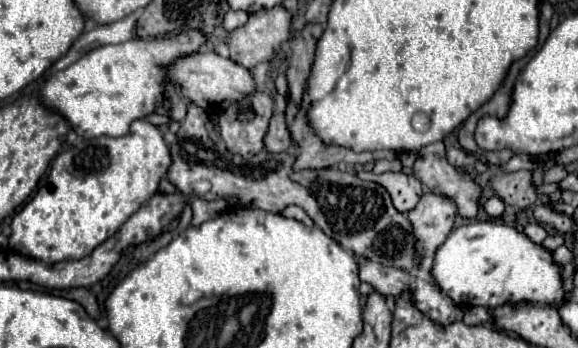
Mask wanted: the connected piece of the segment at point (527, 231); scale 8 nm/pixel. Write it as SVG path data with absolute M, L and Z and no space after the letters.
M532 223L532 225L526 225L526 227L524 227L524 235L526 235L530 241L534 241L534 243L542 243L544 237L546 237L546 231L544 231L540 225Z

